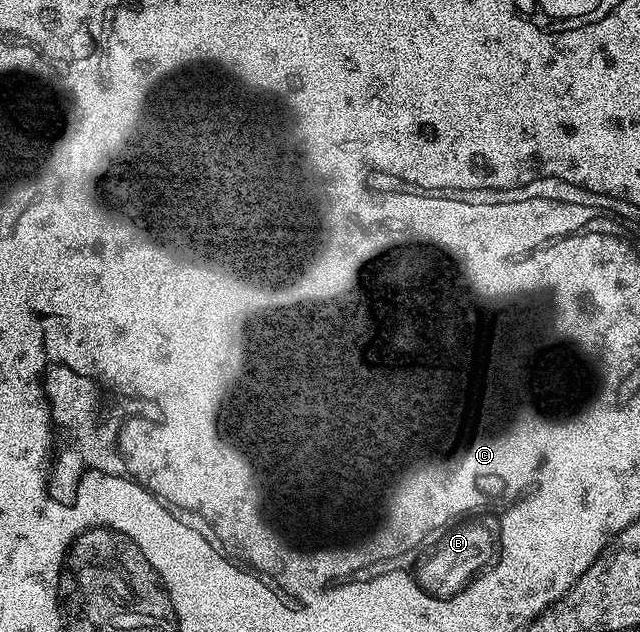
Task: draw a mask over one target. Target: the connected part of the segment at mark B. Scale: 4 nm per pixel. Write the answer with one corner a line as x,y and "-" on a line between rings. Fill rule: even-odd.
469,508
469,512
457,512
457,516
449,516
445,524
429,528
423,539
409,542
409,548
389,550
389,556
385,556
385,564
389,564
389,568
373,576
397,576
397,572
401,572
401,576
405,576
417,592
429,592
431,589
431,595
440,600
446,599
446,596
456,598
466,587
468,576
489,576
489,572
497,572
495,564
501,564
501,556
505,556
503,533
505,512
-
393,560
397,560
397,564
393,564
-
445,588
449,589
445,592

